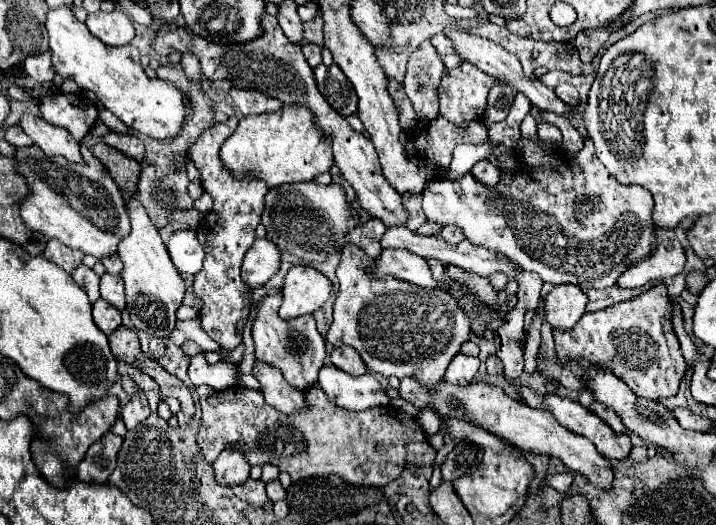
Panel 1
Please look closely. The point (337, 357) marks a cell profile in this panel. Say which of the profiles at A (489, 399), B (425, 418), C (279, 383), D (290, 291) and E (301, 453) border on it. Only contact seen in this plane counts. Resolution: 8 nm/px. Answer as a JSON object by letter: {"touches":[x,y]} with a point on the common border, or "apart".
{"A":"apart","B":"apart","C":"apart","D":"apart","E":"apart"}

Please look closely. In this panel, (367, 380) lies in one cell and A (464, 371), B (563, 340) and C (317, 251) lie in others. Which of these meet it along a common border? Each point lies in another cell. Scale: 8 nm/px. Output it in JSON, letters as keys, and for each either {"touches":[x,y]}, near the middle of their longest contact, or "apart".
{"A":"apart","B":"apart","C":"apart"}

